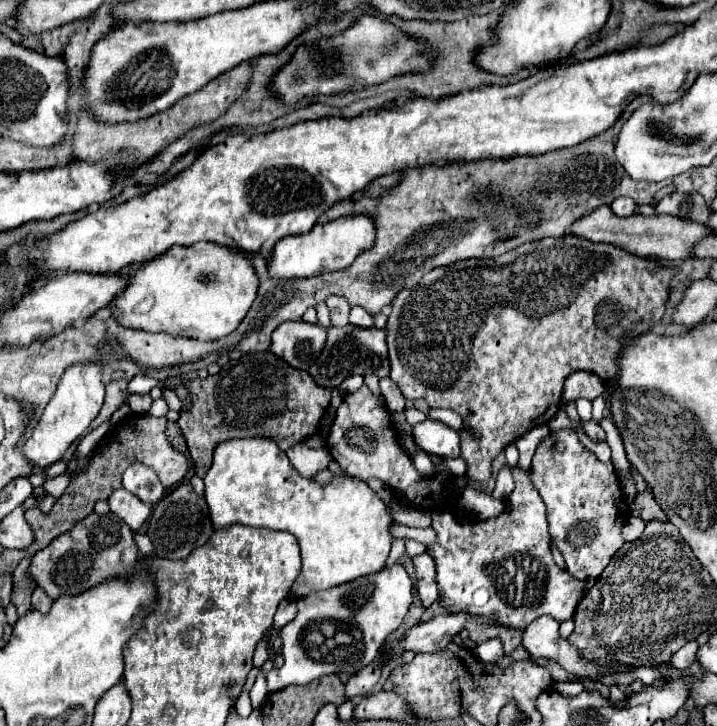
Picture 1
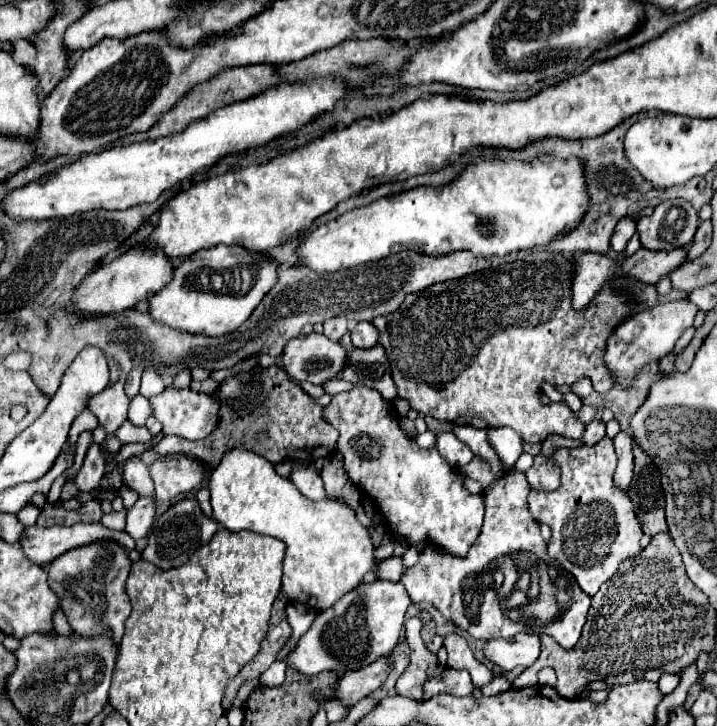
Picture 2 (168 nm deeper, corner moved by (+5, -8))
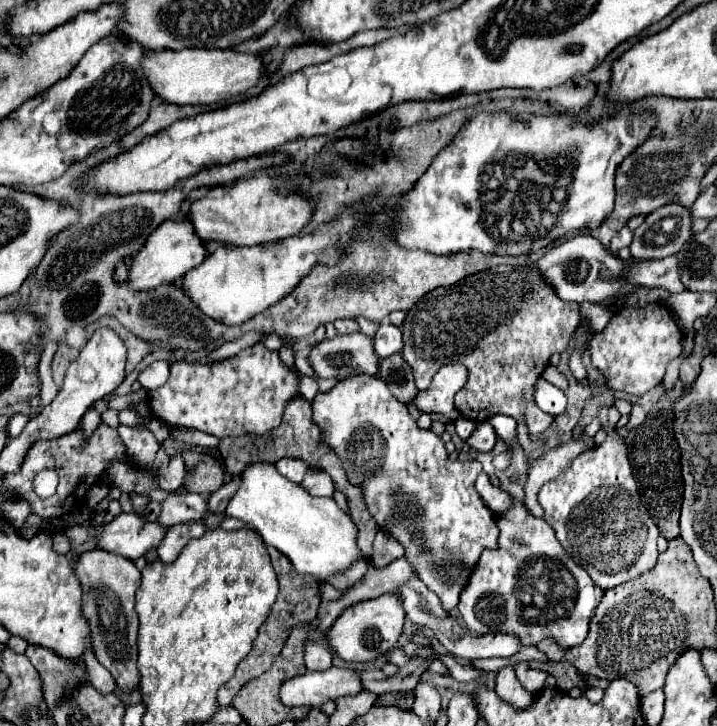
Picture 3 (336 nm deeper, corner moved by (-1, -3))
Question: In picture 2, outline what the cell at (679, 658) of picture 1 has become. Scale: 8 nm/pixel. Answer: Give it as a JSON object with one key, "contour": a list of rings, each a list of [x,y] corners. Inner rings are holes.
{"contour":[[[665,674],[665,676],[661,676],[661,680],[657,682],[659,692],[661,692],[663,696],[667,696],[669,692],[673,692],[673,690],[677,688],[677,682],[679,682],[679,676],[677,676],[677,674]]]}

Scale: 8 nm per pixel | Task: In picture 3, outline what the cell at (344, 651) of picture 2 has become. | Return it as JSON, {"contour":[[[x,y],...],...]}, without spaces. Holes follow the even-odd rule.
{"contour":[[[381,595],[347,607],[339,615],[339,619],[335,619],[331,629],[325,631],[325,643],[343,661],[355,661],[355,663],[375,661],[377,657],[389,653],[395,647],[395,643],[403,633],[403,623],[405,623],[403,601],[397,595]]]}

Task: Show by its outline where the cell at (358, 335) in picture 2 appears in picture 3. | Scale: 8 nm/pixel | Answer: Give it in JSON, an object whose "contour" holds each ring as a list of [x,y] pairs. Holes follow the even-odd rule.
{"contour":[[[381,323],[379,331],[373,337],[373,347],[375,347],[375,355],[379,355],[379,359],[399,353],[403,347],[401,329],[391,323]]]}

